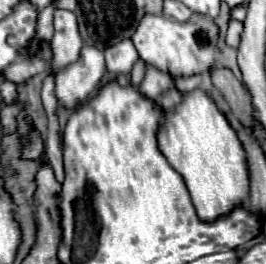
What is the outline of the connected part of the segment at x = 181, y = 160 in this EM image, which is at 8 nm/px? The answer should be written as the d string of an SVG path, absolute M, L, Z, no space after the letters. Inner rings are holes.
M200 88L188 92L182 104L166 112L158 142L166 160L184 178L202 220L212 222L248 200L250 174L236 130L226 122L226 116L218 112L216 104Z

